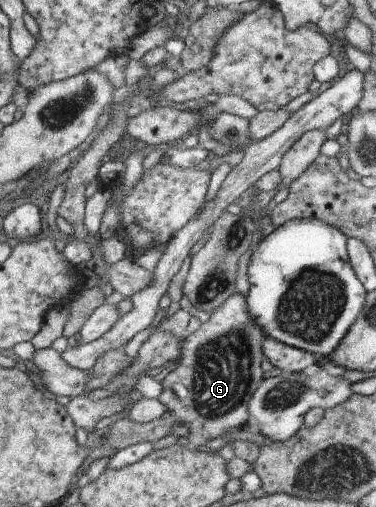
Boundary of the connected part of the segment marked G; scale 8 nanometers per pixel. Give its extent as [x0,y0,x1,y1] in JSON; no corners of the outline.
[157,294,267,446]

